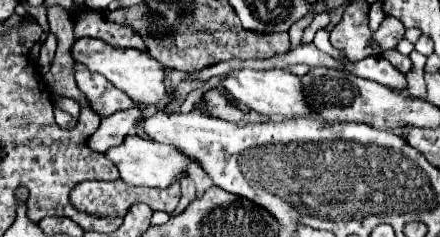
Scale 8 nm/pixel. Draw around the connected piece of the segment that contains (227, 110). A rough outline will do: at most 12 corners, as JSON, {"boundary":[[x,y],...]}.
{"boundary":[[218,89],[204,99],[212,117],[244,123],[244,113]]}

